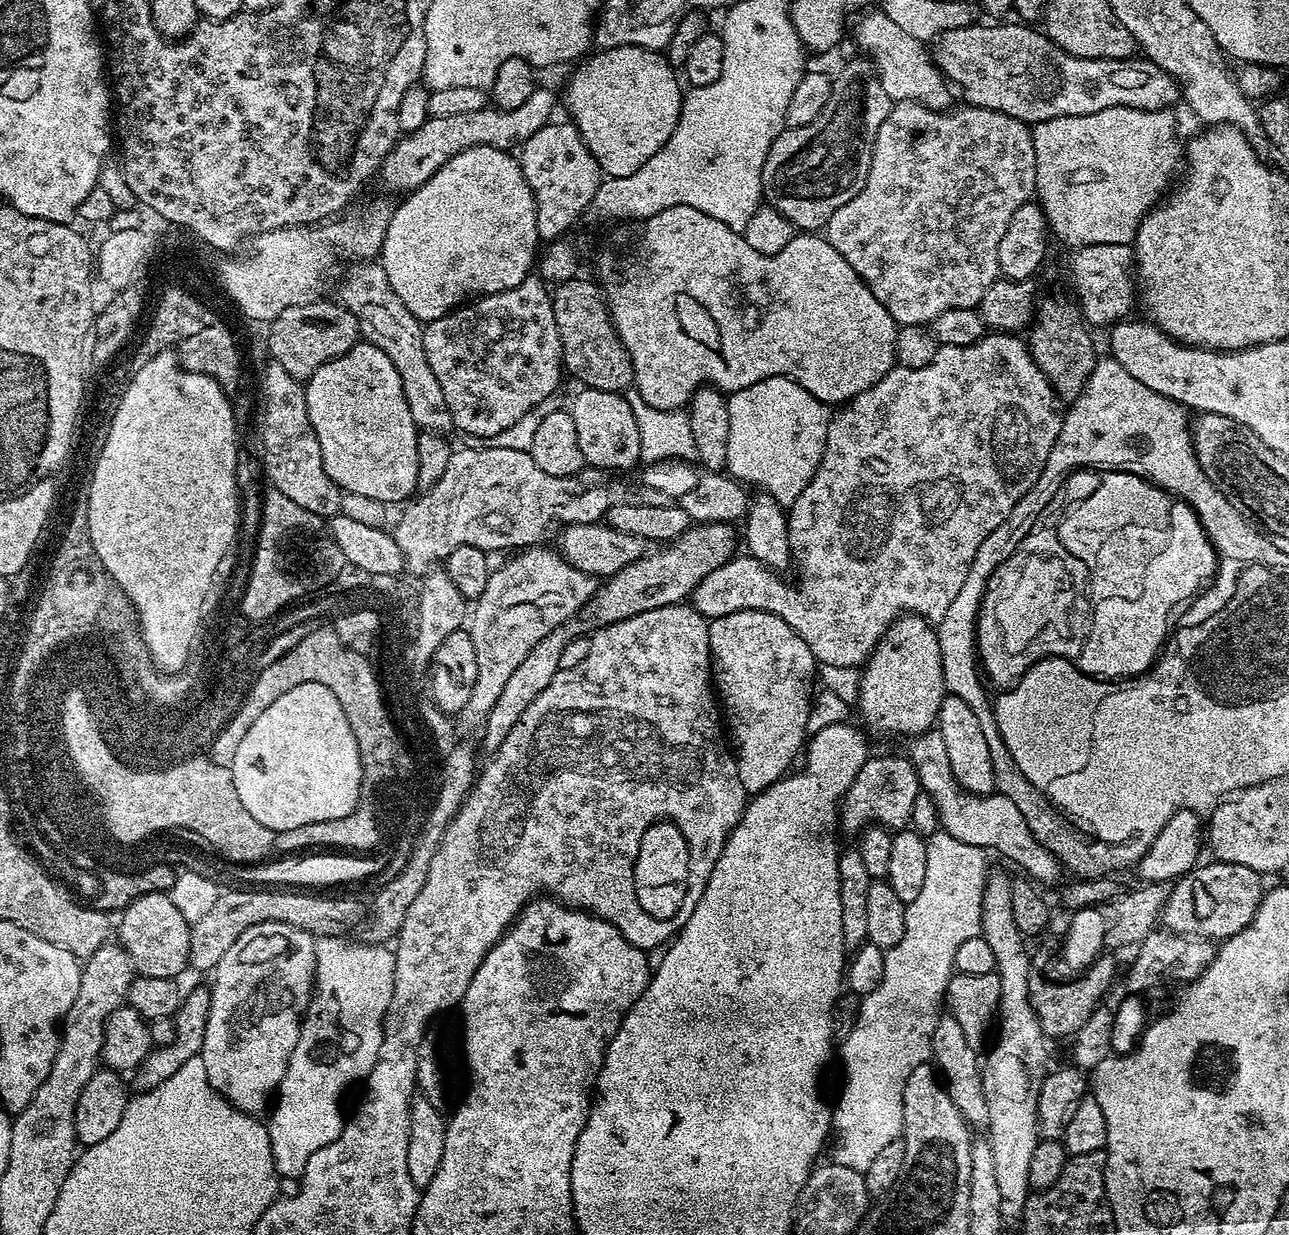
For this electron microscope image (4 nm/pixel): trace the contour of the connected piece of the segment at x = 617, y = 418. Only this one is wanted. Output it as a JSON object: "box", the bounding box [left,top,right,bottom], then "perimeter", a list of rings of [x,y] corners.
{"box":[570,387,641,470],"perimeter":[[[581,387],[580,393],[572,400],[570,411],[574,418],[574,427],[578,430],[578,446],[582,446],[585,465],[607,470],[614,468],[632,468],[641,463],[638,446],[638,422],[634,422],[634,410],[630,410],[627,399],[621,393],[607,392]]]}

